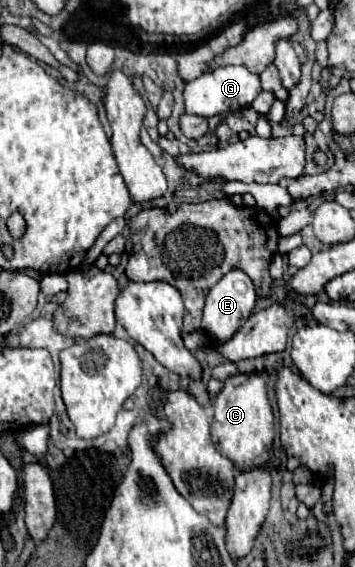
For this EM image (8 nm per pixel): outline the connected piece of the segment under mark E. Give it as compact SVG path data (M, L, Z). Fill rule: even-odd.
M241 270L227 272L207 294L201 330L207 330L207 338L211 338L211 342L215 342L215 346L219 346L219 342L227 342L227 338L231 338L231 334L235 334L235 330L239 330L239 326L243 326L243 322L249 318L249 314L253 312L255 300L257 300L257 296L255 296L251 278Z

